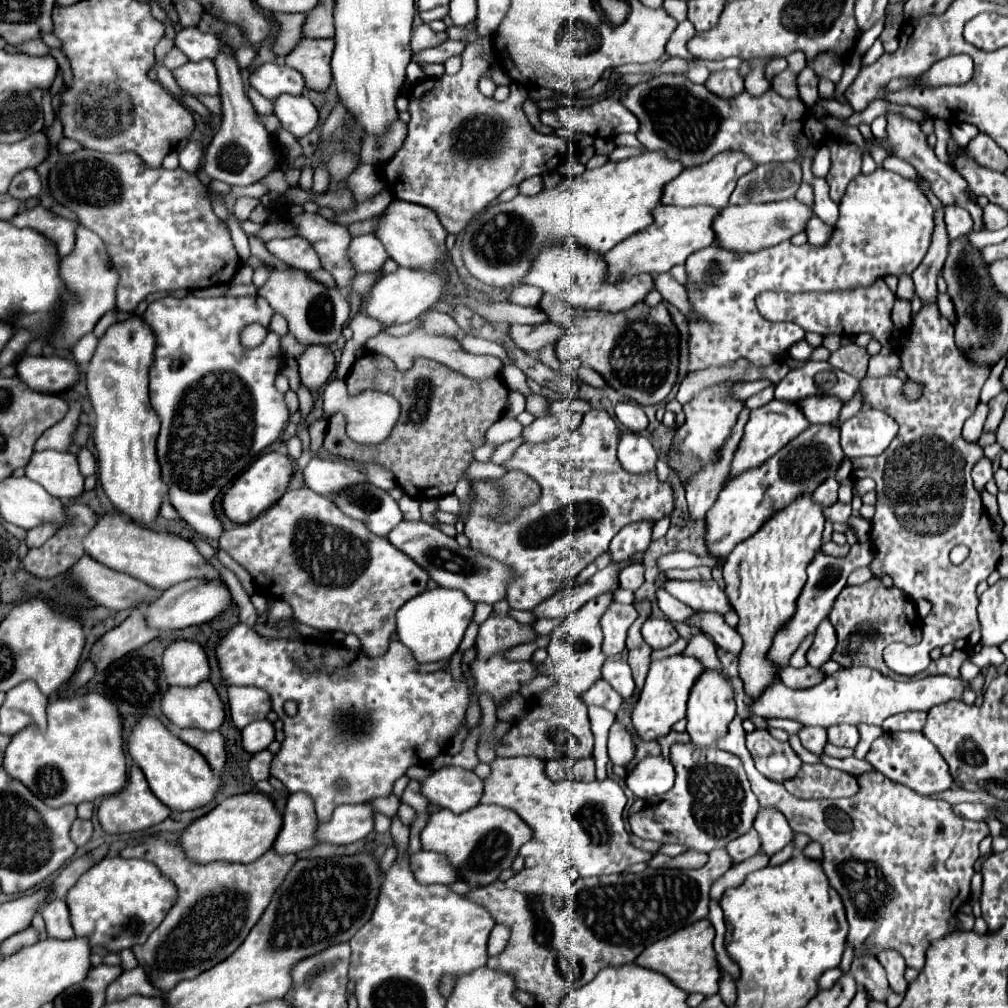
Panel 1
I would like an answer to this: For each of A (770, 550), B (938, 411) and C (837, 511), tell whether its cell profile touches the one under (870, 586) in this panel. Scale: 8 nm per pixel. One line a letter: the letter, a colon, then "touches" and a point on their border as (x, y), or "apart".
A: apart
B: touches (902, 643)
C: apart

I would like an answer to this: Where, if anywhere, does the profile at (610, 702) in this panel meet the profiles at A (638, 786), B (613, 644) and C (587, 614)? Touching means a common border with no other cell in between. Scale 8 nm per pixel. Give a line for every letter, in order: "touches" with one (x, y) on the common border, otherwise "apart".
A: apart
B: apart
C: touches (592, 686)

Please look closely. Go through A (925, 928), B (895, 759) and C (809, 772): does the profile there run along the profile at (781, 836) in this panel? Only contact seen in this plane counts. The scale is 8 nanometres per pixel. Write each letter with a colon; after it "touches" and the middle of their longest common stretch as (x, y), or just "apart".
A: touches (781, 814)
B: apart
C: apart

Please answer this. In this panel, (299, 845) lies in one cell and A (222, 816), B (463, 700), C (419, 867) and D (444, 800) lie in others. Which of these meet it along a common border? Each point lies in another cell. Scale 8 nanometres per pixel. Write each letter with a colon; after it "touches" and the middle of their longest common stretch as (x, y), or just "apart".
A: touches (279, 831)
B: touches (311, 800)
C: apart
D: apart

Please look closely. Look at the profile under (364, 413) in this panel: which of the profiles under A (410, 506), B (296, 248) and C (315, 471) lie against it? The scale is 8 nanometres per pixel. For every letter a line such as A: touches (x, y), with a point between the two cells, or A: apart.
A: apart
B: apart
C: apart

